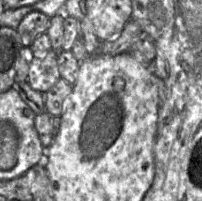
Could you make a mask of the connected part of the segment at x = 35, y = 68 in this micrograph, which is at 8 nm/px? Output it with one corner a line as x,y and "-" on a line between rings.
51,49
42,56
29,55
28,84
32,89
45,94
61,78
57,53

